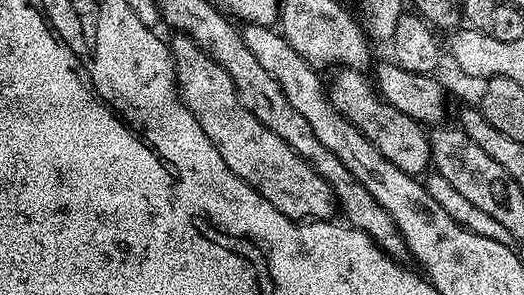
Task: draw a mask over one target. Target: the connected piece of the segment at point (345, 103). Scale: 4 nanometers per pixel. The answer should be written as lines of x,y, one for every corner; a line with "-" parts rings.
341,67
333,74
336,76
332,83
330,79
327,89
334,109
349,119
388,161
398,165
398,169
407,175
423,176
423,171
433,166
428,131
419,120
406,117
406,113
386,102
377,91
375,82
364,74
363,70
354,67

